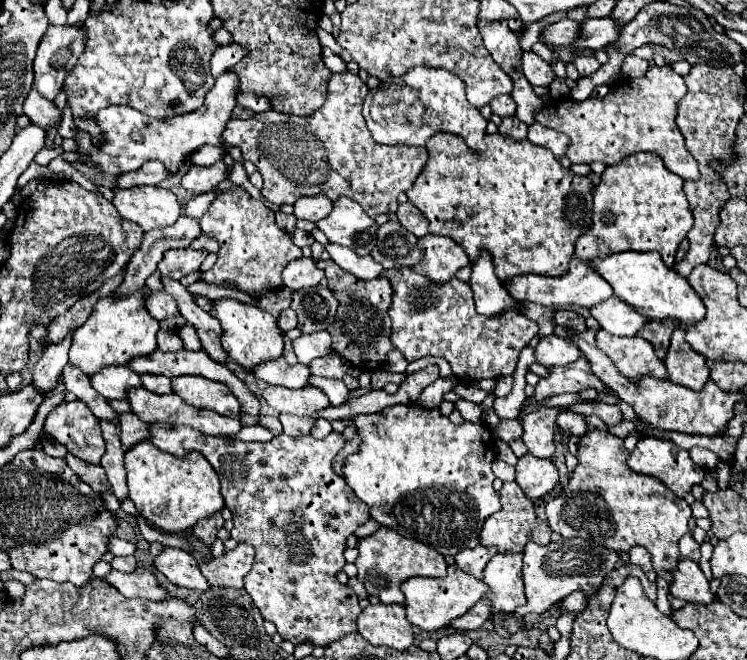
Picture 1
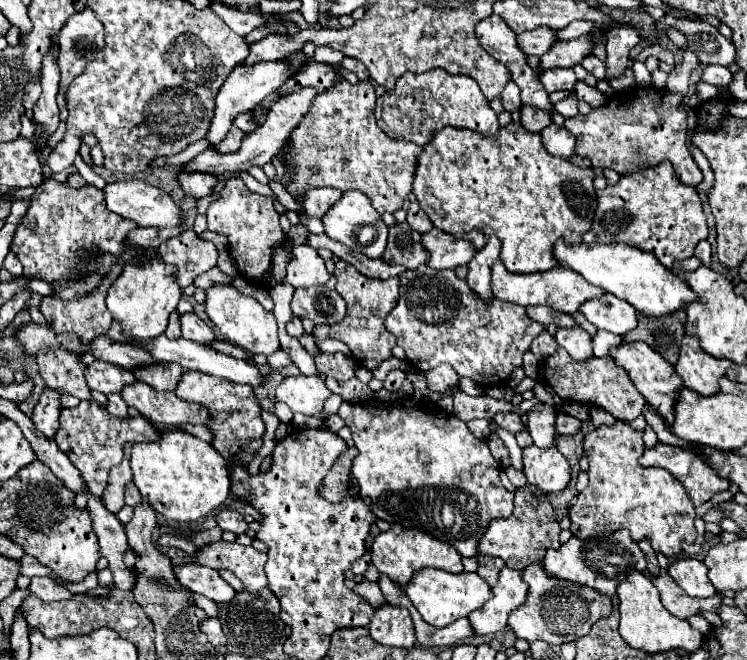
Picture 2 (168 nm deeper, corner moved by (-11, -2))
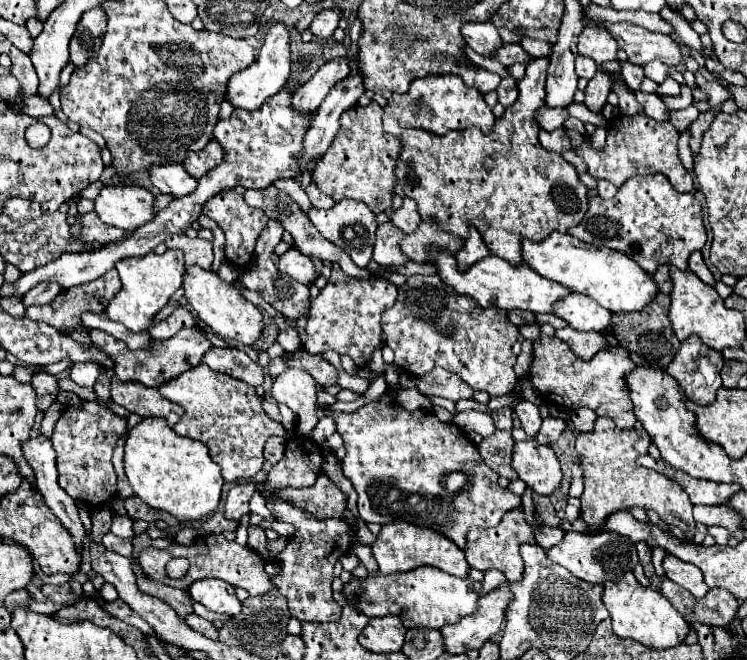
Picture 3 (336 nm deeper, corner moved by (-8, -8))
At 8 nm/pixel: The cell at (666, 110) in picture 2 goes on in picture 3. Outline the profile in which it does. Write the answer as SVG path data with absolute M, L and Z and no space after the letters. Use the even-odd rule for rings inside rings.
M643 112L635 114L635 116L625 116L625 114L617 114L615 118L609 120L607 124L607 144L605 148L597 150L591 144L591 138L585 134L583 136L583 144L575 148L577 156L585 160L585 164L589 166L589 174L597 180L609 180L613 182L617 188L629 180L631 176L637 174L665 174L671 182L671 186L677 192L691 192L693 190L693 174L687 172L679 160L677 154L677 140L679 140L679 132L677 128L667 120L667 122L657 122L651 120L649 116L645 116Z

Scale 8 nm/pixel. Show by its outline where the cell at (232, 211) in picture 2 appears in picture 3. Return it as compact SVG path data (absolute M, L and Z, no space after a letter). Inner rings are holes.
M221 192L221 194L215 194L213 198L209 198L209 202L205 202L203 206L203 212L217 222L217 226L223 230L225 234L225 258L237 268L237 270L243 270L251 264L253 256L255 256L255 244L257 244L257 238L259 234L263 232L265 224L267 224L267 216L263 210L257 210L257 208L251 208L245 204L243 196L237 194L237 192Z

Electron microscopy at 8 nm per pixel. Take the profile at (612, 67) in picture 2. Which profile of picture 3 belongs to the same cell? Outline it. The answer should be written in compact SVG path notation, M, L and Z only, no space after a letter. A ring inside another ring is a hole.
M599 70L595 78L589 80L585 88L585 106L591 112L599 112L605 106L607 94L611 92L611 84L613 84L613 78L611 78L611 72L607 70Z

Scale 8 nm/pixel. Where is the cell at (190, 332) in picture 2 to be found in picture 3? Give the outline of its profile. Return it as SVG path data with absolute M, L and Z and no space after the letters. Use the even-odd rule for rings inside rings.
M211 346L203 356L203 364L207 364L215 372L225 372L233 378L249 382L251 386L263 384L263 368L237 348Z

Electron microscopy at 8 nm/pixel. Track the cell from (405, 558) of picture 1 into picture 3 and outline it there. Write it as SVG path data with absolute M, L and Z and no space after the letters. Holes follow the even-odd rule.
M405 522L385 524L381 534L377 536L375 544L371 546L371 550L373 550L373 556L379 564L379 570L383 574L409 572L409 570L415 570L419 566L433 566L433 568L439 568L439 570L453 574L457 578L467 578L467 572L469 572L469 564L465 560L463 550L457 550L457 546L453 542L449 542L445 536L441 536L433 530L409 526Z

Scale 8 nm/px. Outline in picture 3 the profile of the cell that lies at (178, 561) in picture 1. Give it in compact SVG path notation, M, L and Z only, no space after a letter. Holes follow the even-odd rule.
M195 580L189 586L189 594L195 602L201 602L207 610L235 616L241 612L241 602L235 596L235 590L231 584L225 584L223 580Z

